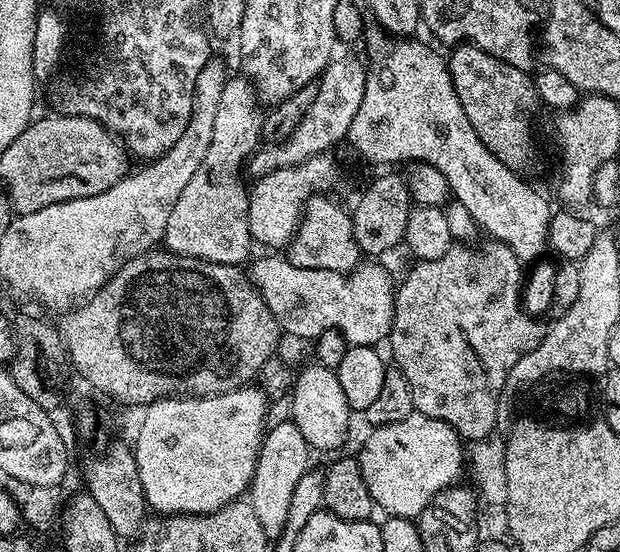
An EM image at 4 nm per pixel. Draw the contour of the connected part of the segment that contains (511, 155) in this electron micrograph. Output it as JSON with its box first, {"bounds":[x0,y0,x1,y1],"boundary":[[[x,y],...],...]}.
{"bounds":[446,44,538,173],"boundary":[[[473,44],[455,45],[451,52],[452,57],[446,60],[448,73],[470,126],[507,168],[523,173],[536,160],[536,140],[532,137],[532,111],[538,108],[535,79]]]}

